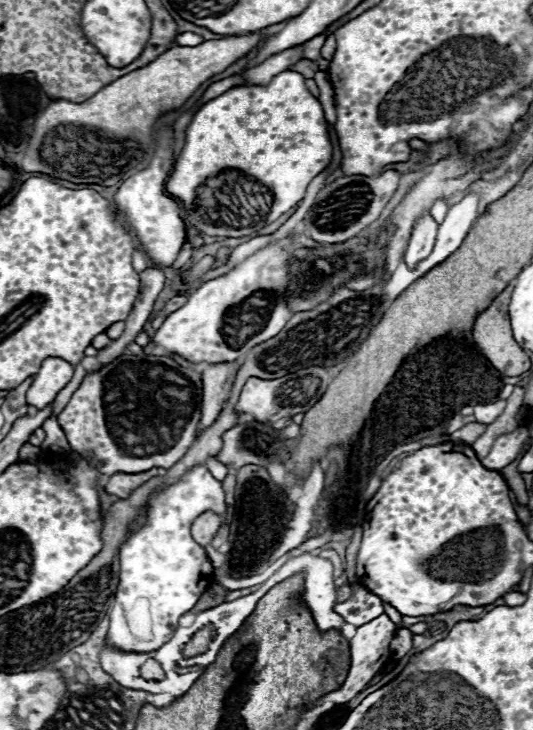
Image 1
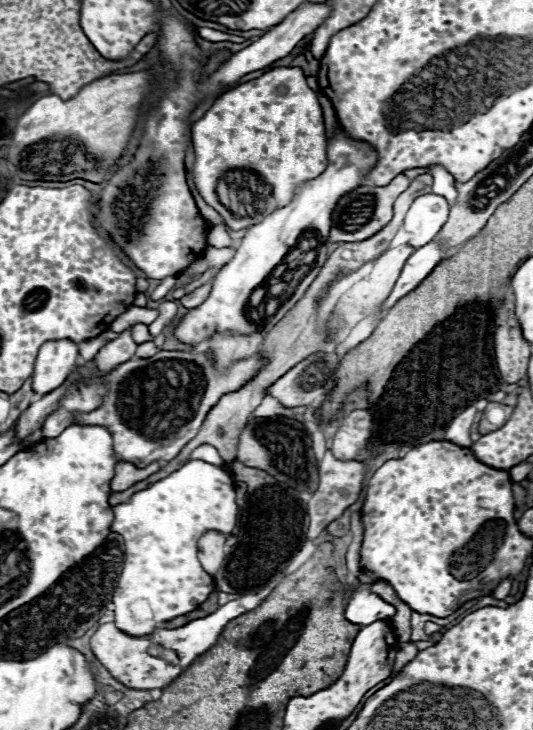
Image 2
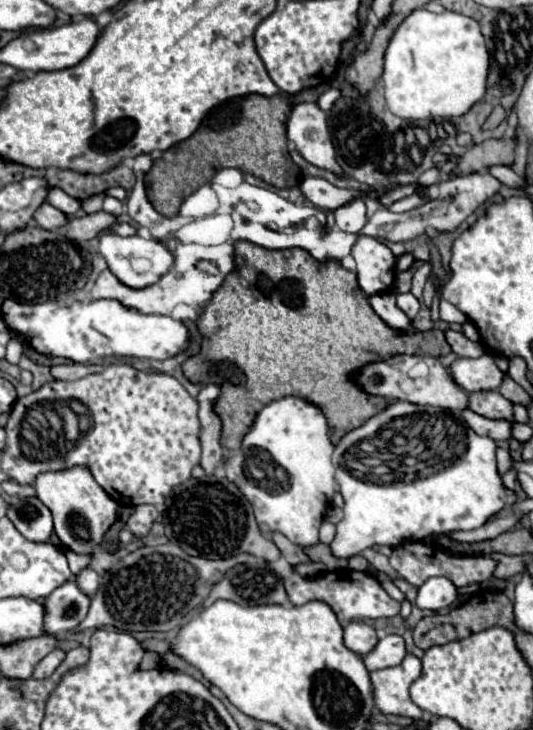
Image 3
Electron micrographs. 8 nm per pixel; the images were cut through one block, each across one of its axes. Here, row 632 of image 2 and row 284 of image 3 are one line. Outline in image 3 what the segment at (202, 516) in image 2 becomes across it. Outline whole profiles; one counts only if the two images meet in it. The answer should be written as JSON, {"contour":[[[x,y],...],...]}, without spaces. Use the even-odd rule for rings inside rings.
{"contour":[[[112,232],[102,234],[100,236],[100,254],[104,256],[108,268],[118,276],[118,280],[130,288],[146,288],[146,286],[158,282],[160,276],[164,276],[168,272],[168,266],[172,266],[172,262],[174,262],[174,254],[168,248],[164,248],[158,240],[154,240],[154,238],[144,240],[138,234],[128,236],[128,238],[122,238]]]}

